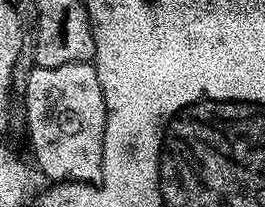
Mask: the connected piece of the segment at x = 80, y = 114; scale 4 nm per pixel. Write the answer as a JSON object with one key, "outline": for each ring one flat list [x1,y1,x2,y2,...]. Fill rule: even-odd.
{"outline":[[92,63,34,66,22,90,35,166,48,181,99,184,104,178,104,130,108,110]]}

